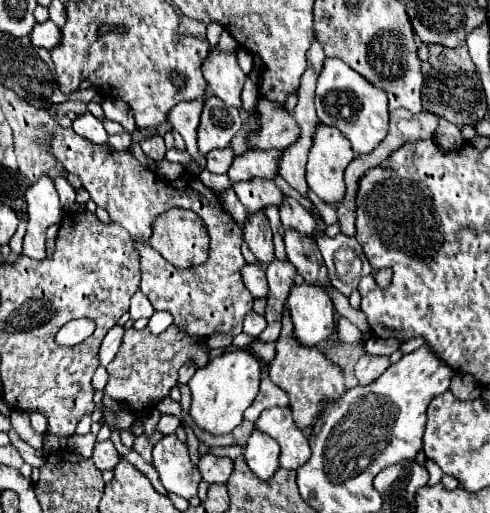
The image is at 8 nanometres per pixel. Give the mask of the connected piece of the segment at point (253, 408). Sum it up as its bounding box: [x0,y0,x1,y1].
[245,378,289,422]

